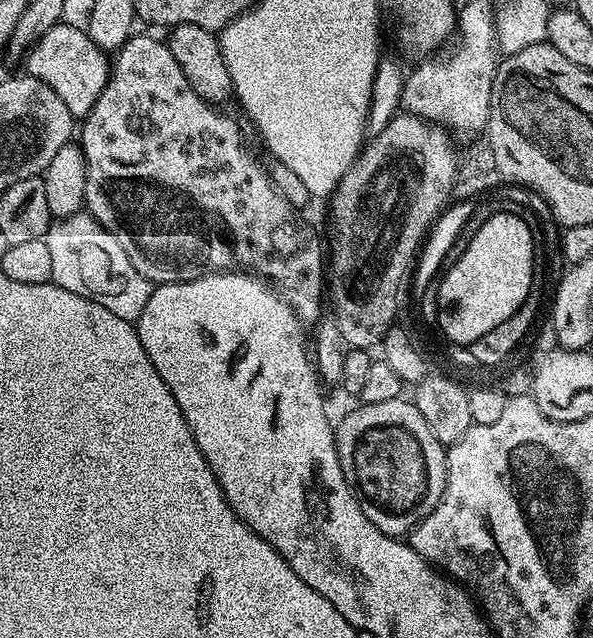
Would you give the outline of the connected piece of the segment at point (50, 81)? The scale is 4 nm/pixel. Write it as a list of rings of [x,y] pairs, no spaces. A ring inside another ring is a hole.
[[[61,23],[43,33],[27,50],[27,57],[27,76],[46,83],[46,87],[50,87],[50,91],[54,91],[54,95],[58,95],[58,99],[66,103],[66,111],[70,111],[73,119],[87,117],[108,82],[109,54],[95,45],[81,26],[79,29],[76,25]]]

